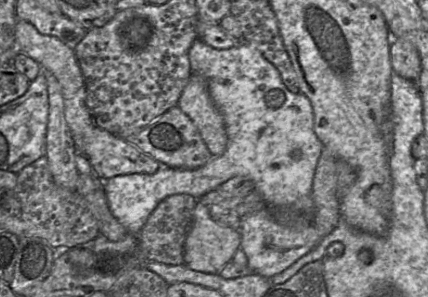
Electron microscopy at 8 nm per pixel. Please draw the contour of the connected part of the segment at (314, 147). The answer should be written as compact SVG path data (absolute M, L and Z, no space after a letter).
M196 40L189 49L190 66L207 81L212 101L223 117L227 134L227 145L223 154L213 156L204 166L191 169L161 167L155 173L123 174L104 181L104 190L112 215L127 229L128 235L120 241L111 241L99 233L90 243L93 252L133 252L137 249L136 236L145 225L156 206L166 197L174 194L189 194L200 199L218 189L235 176L245 176L253 181L255 190L263 197L266 208L242 218L239 226L240 249L247 256L247 265L253 273L271 278L284 271L299 258L316 247L323 238L307 220L307 213L313 210L311 200L312 184L318 159L324 146L314 131L314 113L310 100L301 92L292 93L284 85L280 73L253 46L237 42L229 49L217 49Z

